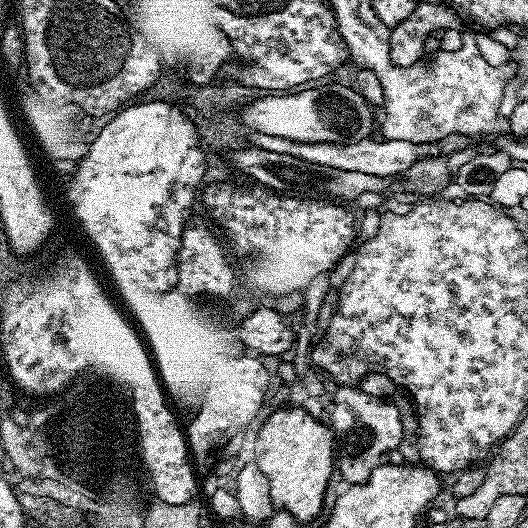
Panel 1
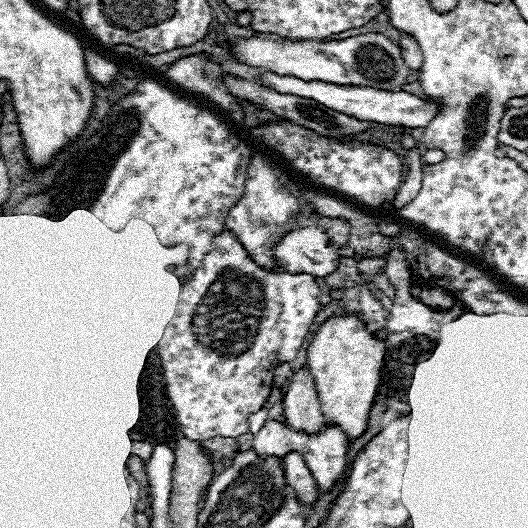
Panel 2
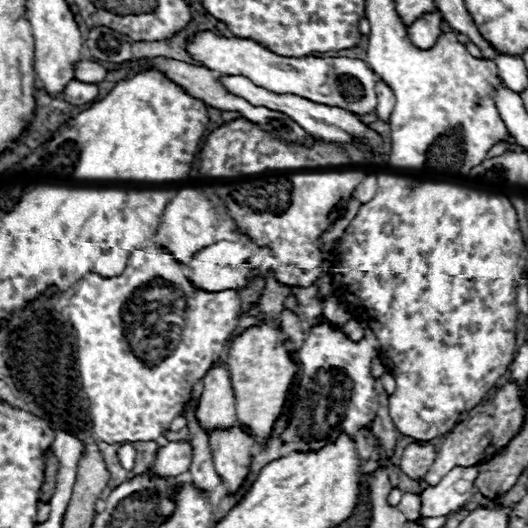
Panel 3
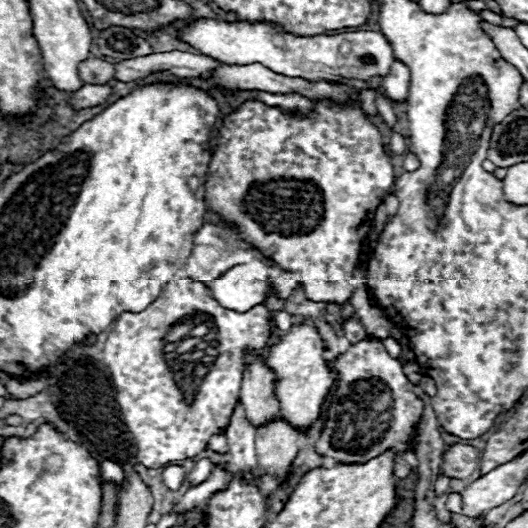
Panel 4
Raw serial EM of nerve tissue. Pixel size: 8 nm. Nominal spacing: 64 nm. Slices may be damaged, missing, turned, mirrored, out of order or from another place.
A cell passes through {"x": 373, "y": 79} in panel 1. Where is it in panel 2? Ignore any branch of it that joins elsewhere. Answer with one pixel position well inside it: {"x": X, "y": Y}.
{"x": 410, "y": 51}

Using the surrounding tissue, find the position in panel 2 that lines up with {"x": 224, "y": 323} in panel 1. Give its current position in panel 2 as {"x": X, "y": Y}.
{"x": 280, "y": 240}

